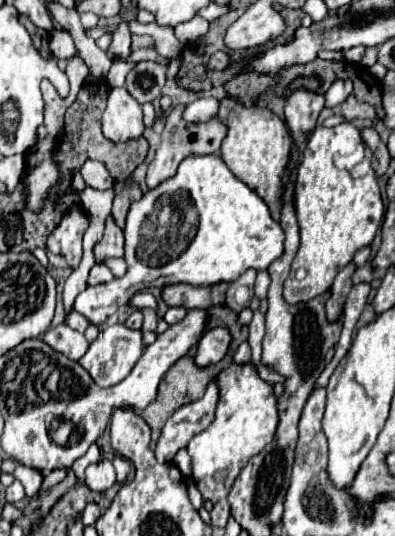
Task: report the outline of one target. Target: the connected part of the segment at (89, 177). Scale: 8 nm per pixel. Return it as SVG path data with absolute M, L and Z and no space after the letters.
M88 159L82 167L80 167L80 173L86 181L86 185L94 187L94 189L108 189L114 185L114 179L110 177L108 169L100 163L100 161L92 161Z

